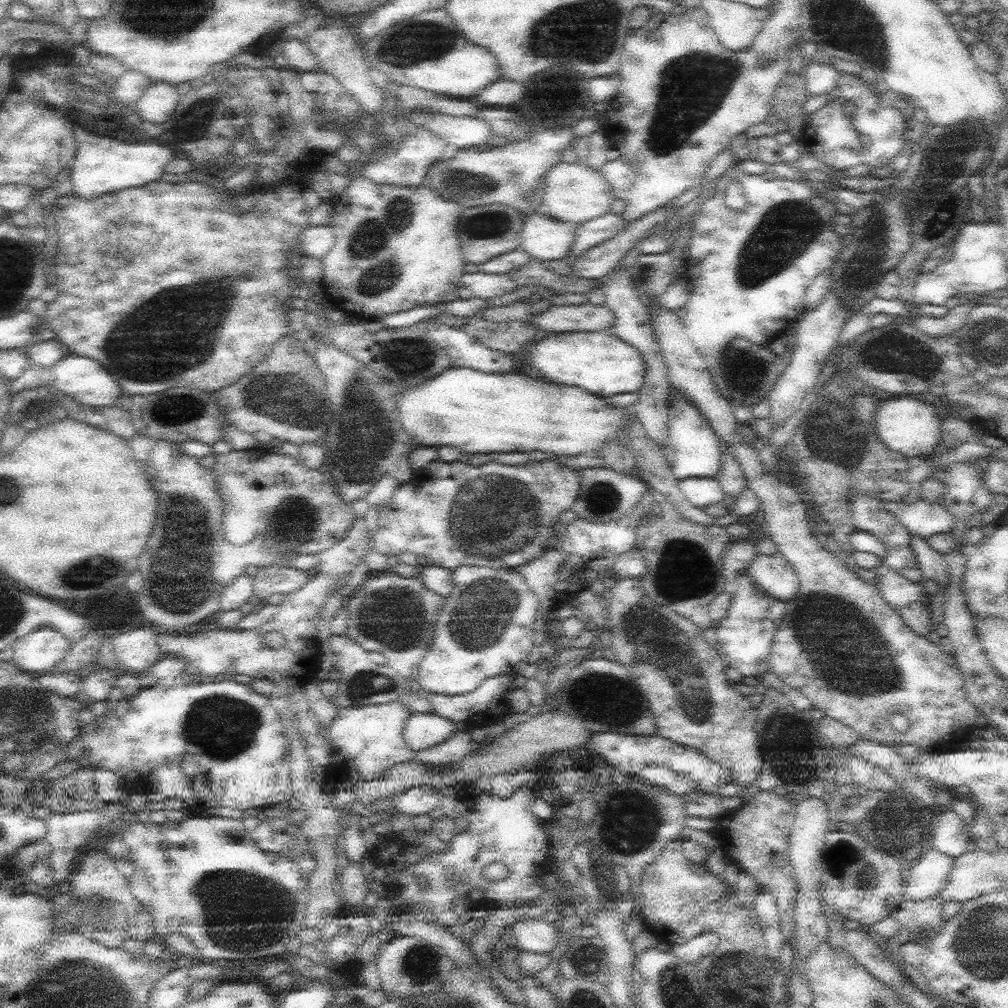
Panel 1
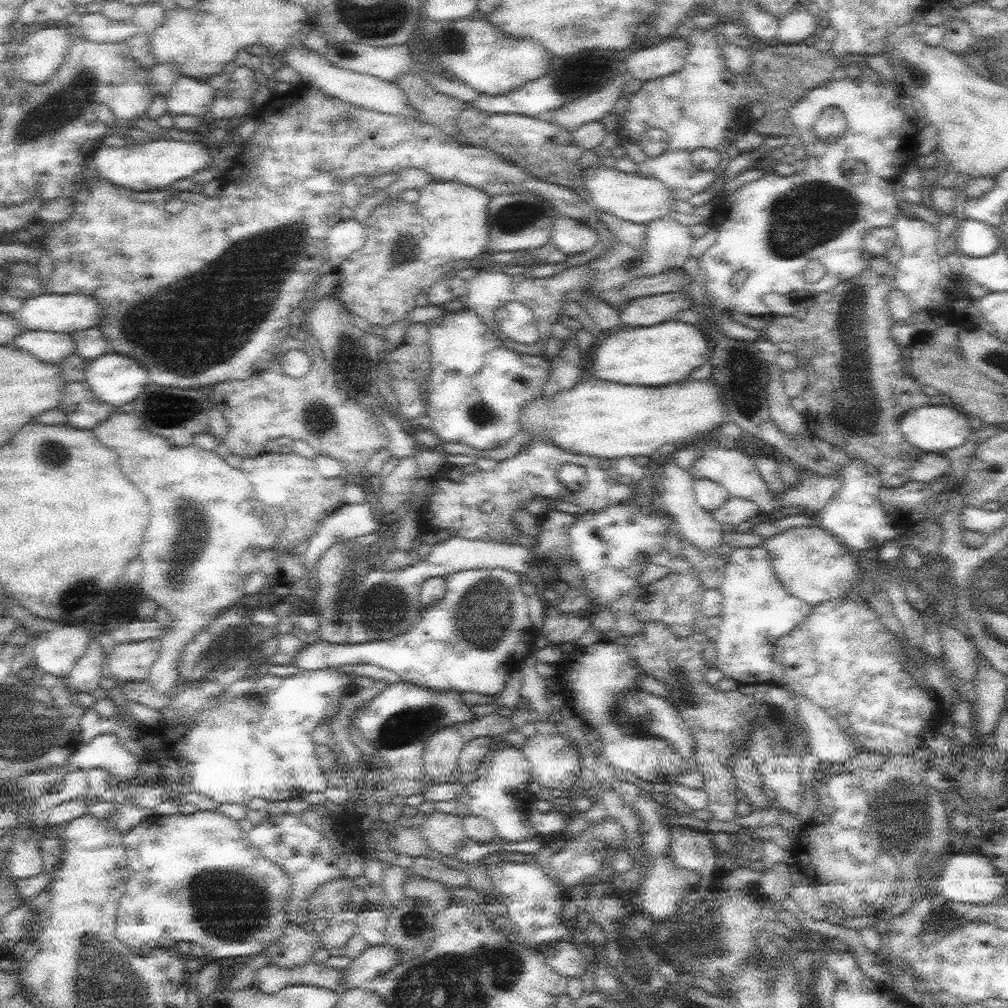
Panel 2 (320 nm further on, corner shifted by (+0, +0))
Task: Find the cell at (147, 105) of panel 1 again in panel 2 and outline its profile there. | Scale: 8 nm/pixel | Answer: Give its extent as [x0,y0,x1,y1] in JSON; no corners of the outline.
[168,75,216,116]

